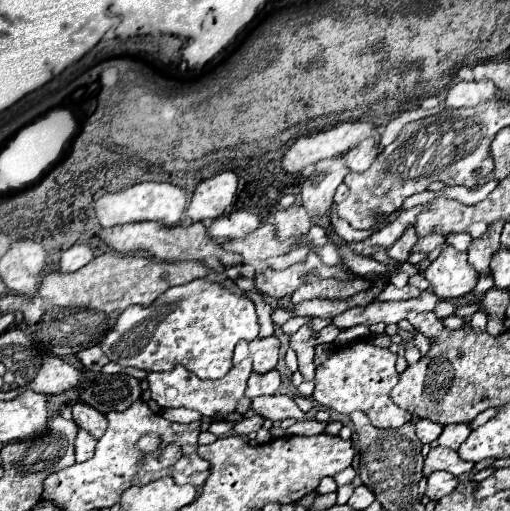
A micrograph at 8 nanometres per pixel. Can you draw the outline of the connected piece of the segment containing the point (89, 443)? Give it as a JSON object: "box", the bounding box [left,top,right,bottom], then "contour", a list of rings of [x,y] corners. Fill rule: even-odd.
{"box":[75,429,97,461],"contour":[[[81,429],[79,435],[77,435],[77,441],[75,441],[75,457],[77,457],[77,461],[89,459],[93,455],[93,451],[95,451],[95,445],[97,445],[97,439]]]}

